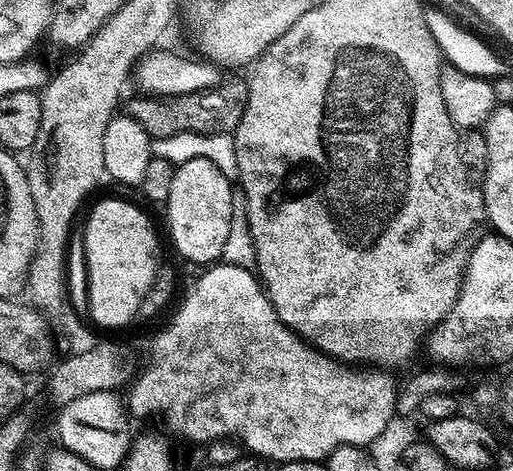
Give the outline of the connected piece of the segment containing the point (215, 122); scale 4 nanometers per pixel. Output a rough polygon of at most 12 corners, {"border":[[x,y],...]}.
{"border":[[246,82],[139,93],[125,114],[152,139],[231,135]]}

